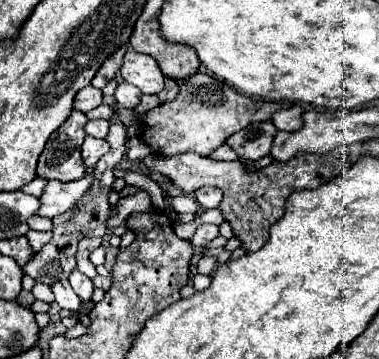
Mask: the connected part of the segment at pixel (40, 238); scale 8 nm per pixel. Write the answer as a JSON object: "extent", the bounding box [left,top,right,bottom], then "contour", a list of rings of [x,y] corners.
{"extent":[26,230,52,252],"contour":[[[30,230],[26,234],[26,238],[30,240],[30,246],[34,248],[34,252],[42,250],[42,246],[50,242],[50,236],[52,236],[52,232],[34,232],[34,230]]]}

